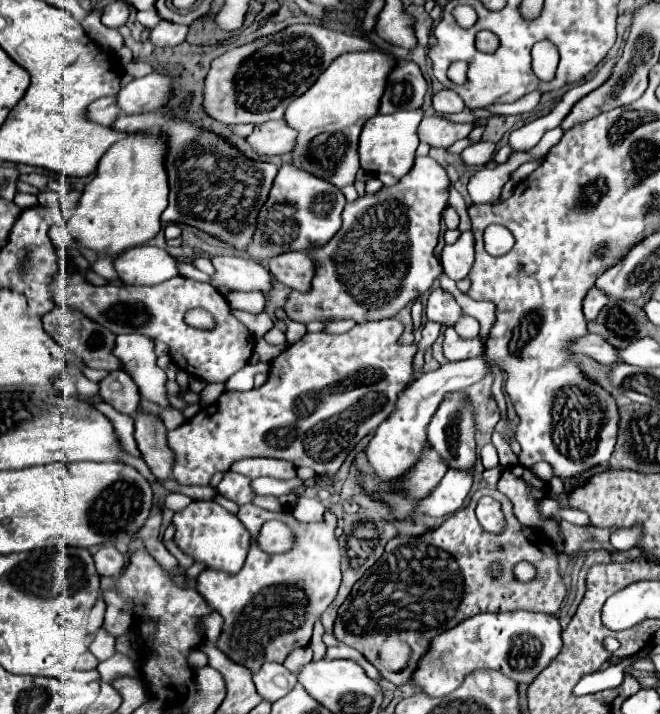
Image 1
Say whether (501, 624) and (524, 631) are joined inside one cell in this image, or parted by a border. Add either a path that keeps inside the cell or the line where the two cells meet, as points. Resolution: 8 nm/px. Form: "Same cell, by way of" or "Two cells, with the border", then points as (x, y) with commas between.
Same cell, by way of (513, 625)

